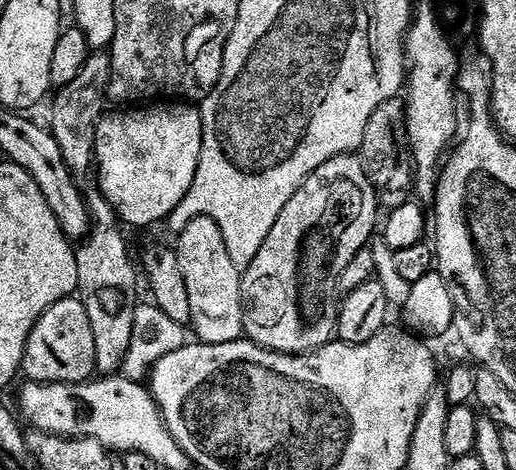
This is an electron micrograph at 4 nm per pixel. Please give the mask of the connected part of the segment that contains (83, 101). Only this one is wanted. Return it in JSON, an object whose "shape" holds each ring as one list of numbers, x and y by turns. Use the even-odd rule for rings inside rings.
{"shape":[[105,50,94,51,79,70,72,82,56,89,57,97,53,100,53,124,51,131,55,142,59,142,59,150,63,150,63,162,67,162,74,177,82,178,93,168,93,156,97,151,97,127,101,117,106,115,109,79,113,76,113,62,110,53]]}

